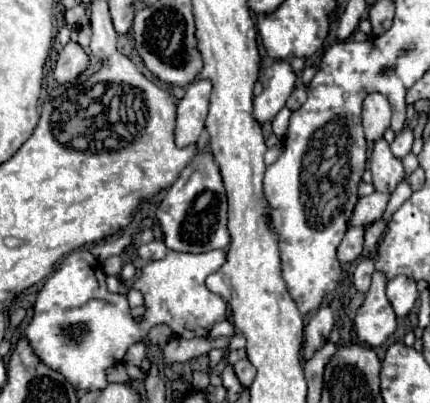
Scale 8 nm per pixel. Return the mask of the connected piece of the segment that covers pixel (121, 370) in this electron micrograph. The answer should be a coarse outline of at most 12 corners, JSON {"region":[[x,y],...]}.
{"region":[[123,363],[105,371],[109,383],[127,383]]}

